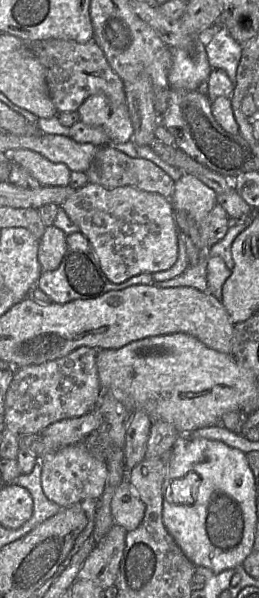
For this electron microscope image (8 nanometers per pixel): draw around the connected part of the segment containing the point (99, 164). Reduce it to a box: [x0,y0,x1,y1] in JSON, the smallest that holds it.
[85,145,175,199]

